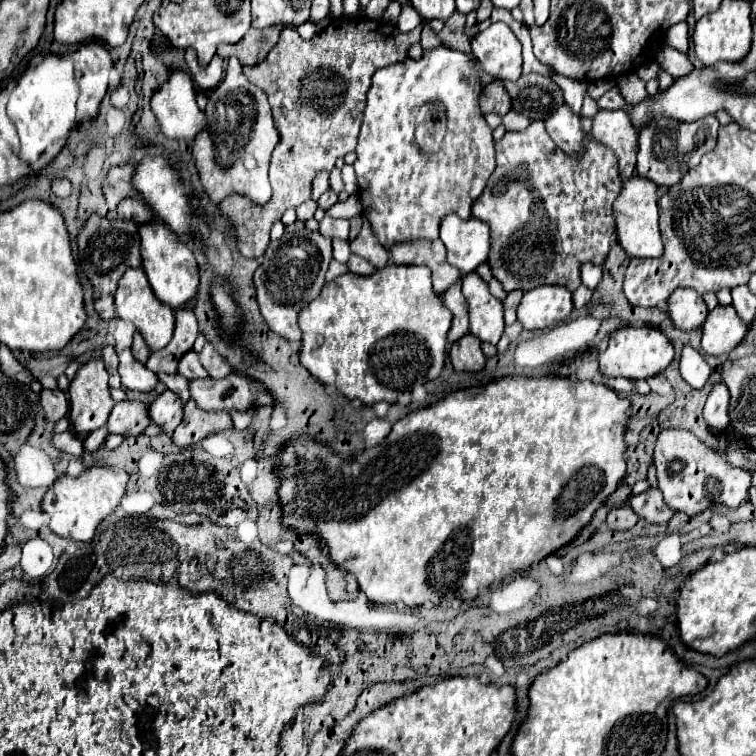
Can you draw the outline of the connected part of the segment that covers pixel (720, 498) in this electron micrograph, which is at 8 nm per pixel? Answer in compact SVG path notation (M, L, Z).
M662 431L654 447L654 465L658 469L658 487L674 511L696 515L708 509L710 503L722 503L730 509L736 509L748 499L752 471L730 465L720 451L712 451L690 431Z

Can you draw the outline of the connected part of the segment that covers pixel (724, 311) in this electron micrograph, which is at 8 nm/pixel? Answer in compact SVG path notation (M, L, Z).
M718 305L714 311L708 313L702 325L702 351L714 357L728 355L736 345L740 345L746 331L748 325L740 321L732 305Z

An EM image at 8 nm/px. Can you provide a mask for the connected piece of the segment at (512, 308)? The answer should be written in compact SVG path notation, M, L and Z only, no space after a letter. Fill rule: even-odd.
M512 291L512 293L508 293L506 299L502 301L502 305L504 305L504 323L506 323L506 325L512 325L512 323L516 321L516 307L518 307L522 295L524 295L524 293L520 293L520 291Z

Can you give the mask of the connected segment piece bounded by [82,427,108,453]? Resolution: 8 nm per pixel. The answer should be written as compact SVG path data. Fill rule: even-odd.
M100 427L100 429L92 431L92 433L88 433L88 435L84 437L84 441L82 441L84 449L86 449L86 451L90 451L90 453L92 453L92 451L96 451L96 449L104 443L106 435L108 435L108 429L106 429L106 427Z

